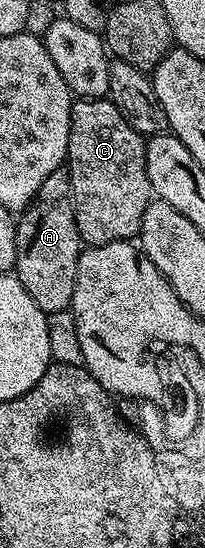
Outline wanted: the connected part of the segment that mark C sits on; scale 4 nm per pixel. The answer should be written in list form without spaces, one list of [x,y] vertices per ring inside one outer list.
[[[77,98],[73,102],[66,166],[70,173],[74,213],[81,244],[97,247],[114,241],[132,241],[139,236],[142,213],[146,213],[146,205],[154,198],[147,179],[145,142],[145,136],[139,135],[130,126],[126,117],[122,117],[122,113],[112,104],[111,98]]]

